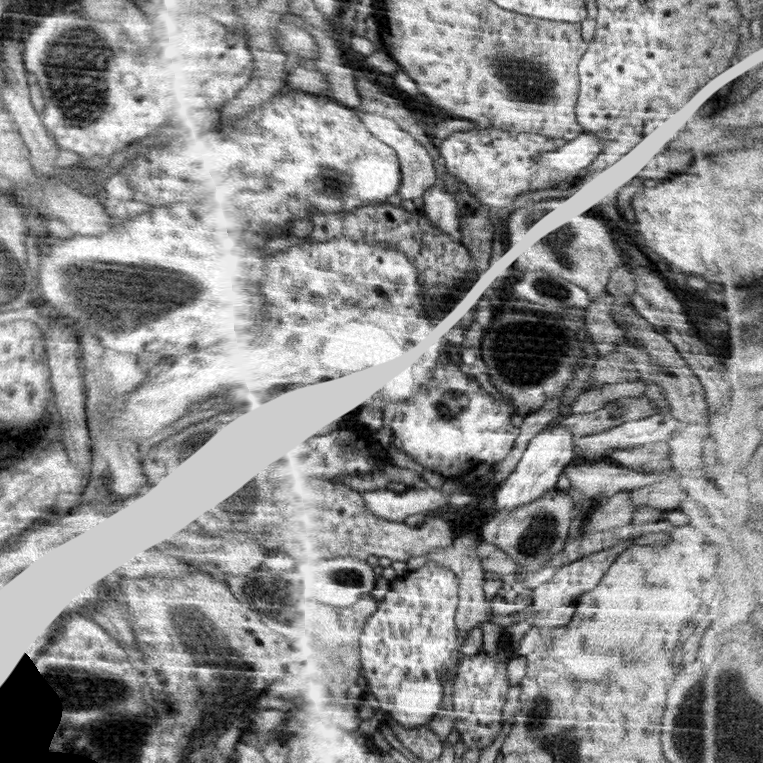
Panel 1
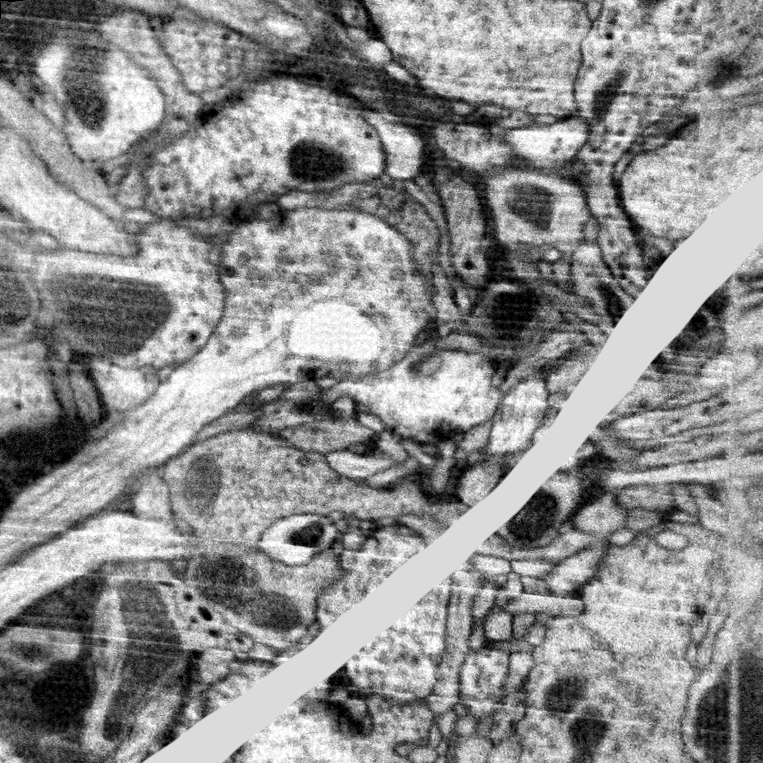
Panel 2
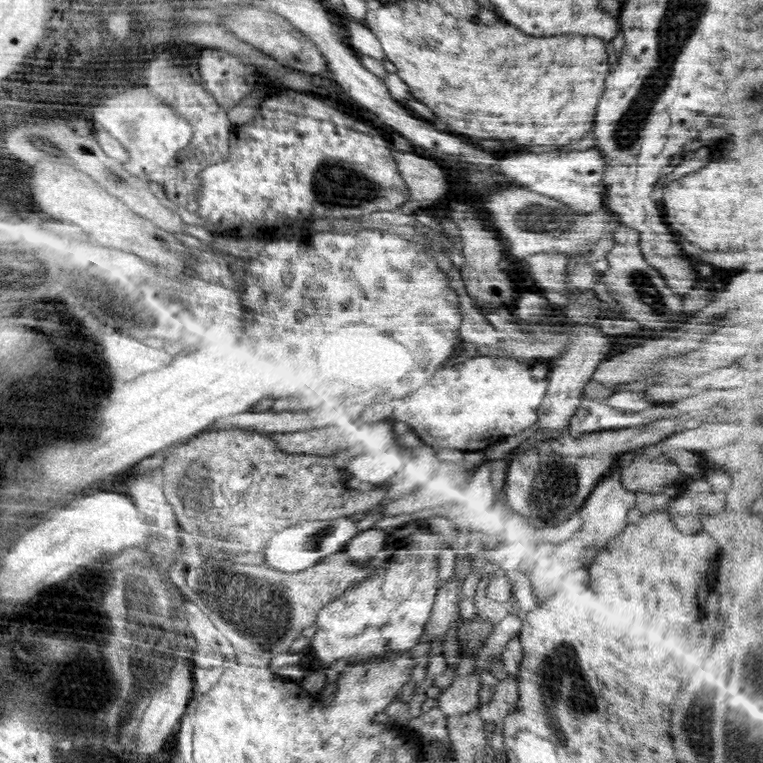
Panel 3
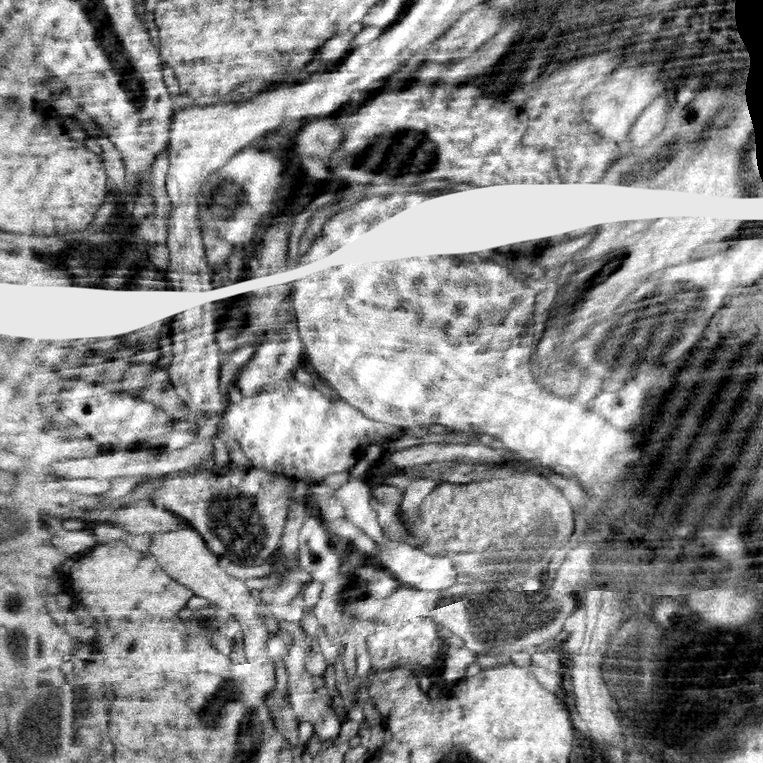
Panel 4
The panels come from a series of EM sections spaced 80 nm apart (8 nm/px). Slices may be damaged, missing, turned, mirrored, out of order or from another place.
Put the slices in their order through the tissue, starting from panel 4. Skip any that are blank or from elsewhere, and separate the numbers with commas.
4, 3, 2, 1

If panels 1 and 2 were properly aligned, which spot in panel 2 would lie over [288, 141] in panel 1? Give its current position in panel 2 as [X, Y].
[274, 129]

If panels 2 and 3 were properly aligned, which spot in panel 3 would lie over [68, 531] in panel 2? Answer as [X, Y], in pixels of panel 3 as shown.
[63, 513]

